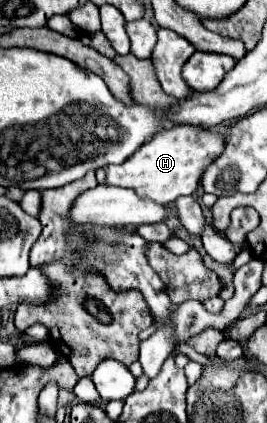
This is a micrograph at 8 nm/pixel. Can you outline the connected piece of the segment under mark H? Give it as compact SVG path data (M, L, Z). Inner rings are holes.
M174 125L170 129L158 131L150 141L144 143L132 157L120 165L106 167L108 185L136 189L140 197L160 201L162 205L174 203L182 195L192 195L198 187L198 181L204 169L222 155L226 139L222 133L196 127L196 125Z

